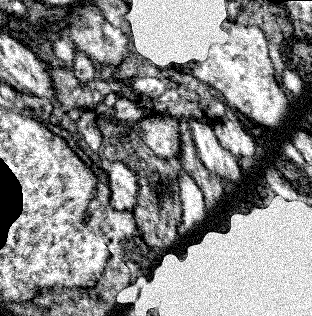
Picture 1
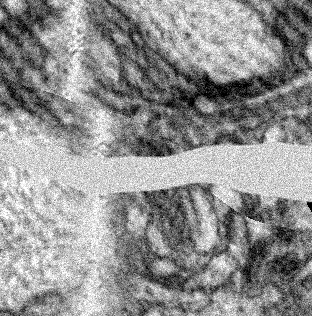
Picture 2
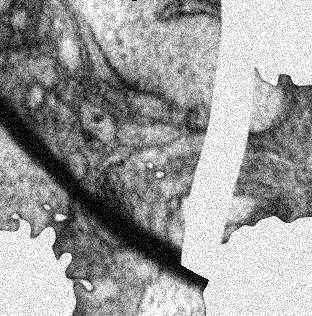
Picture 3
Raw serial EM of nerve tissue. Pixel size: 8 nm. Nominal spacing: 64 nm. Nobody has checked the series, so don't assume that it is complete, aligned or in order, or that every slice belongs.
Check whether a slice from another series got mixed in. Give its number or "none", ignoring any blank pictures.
none

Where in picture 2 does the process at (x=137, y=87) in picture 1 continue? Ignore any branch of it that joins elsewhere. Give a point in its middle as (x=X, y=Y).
(x=135, y=77)

